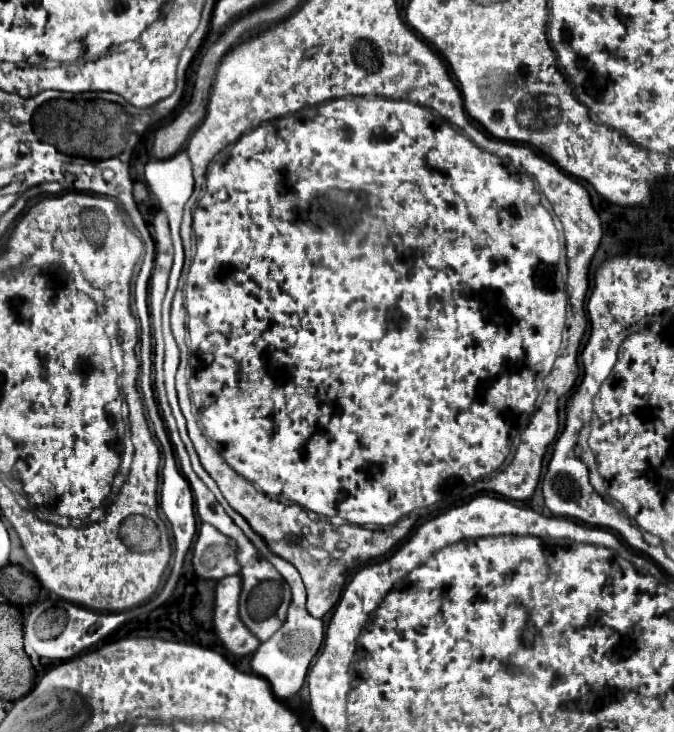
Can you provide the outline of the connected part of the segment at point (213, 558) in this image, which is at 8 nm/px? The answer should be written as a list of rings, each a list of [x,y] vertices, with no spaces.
[[[210,524],[200,526],[192,554],[194,570],[204,580],[222,580],[240,572],[236,568],[236,544]]]

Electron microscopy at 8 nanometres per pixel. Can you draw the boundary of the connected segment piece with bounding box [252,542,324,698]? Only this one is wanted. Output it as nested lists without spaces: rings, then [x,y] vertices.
[[[264,542],[260,546],[256,546],[260,556],[264,560],[268,560],[280,572],[280,576],[288,582],[288,586],[292,590],[292,604],[288,606],[286,622],[272,634],[270,640],[262,642],[258,646],[258,650],[254,652],[252,670],[270,682],[270,686],[276,692],[278,698],[286,698],[286,696],[294,696],[302,688],[304,678],[306,678],[308,668],[310,668],[310,662],[316,656],[316,652],[320,650],[320,644],[322,644],[322,638],[324,638],[324,626],[322,626],[322,620],[312,618],[304,608],[306,592],[304,592],[304,584],[302,584],[296,568],[292,568],[292,564],[288,564],[286,560],[280,560],[278,556],[272,556],[272,552],[268,552],[268,548],[264,552],[264,548],[266,548]]]

